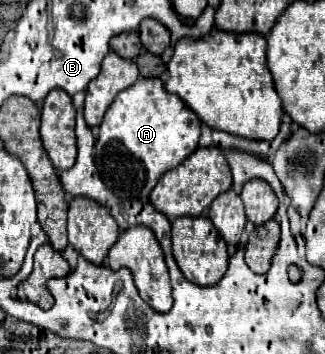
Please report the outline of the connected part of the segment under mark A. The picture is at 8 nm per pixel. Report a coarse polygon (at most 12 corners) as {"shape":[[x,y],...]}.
{"shape":[[139,77],[109,105],[95,165],[147,201],[197,149],[201,119]]}

